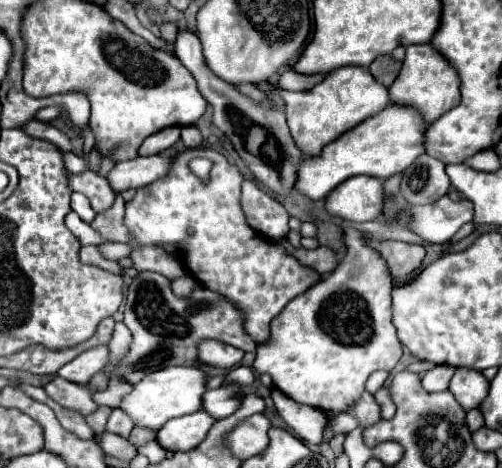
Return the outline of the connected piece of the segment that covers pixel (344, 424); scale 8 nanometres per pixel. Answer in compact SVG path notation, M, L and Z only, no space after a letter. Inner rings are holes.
M338 414L336 418L332 418L330 422L328 422L328 430L332 432L332 434L346 434L346 432L350 432L350 430L354 430L358 424L356 424L356 420L352 418L352 416L348 416L348 414Z

